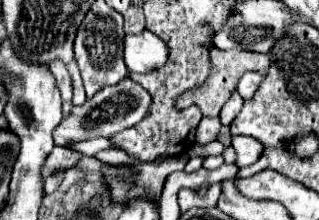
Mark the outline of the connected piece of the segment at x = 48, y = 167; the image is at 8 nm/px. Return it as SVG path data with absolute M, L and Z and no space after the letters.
M55 147L55 149L51 151L51 155L47 157L47 163L45 163L45 167L43 167L43 175L47 177L47 175L51 175L51 173L55 173L55 171L59 171L59 169L67 169L67 167L71 167L71 165L77 165L79 159L81 159L79 153L67 149L67 147Z

